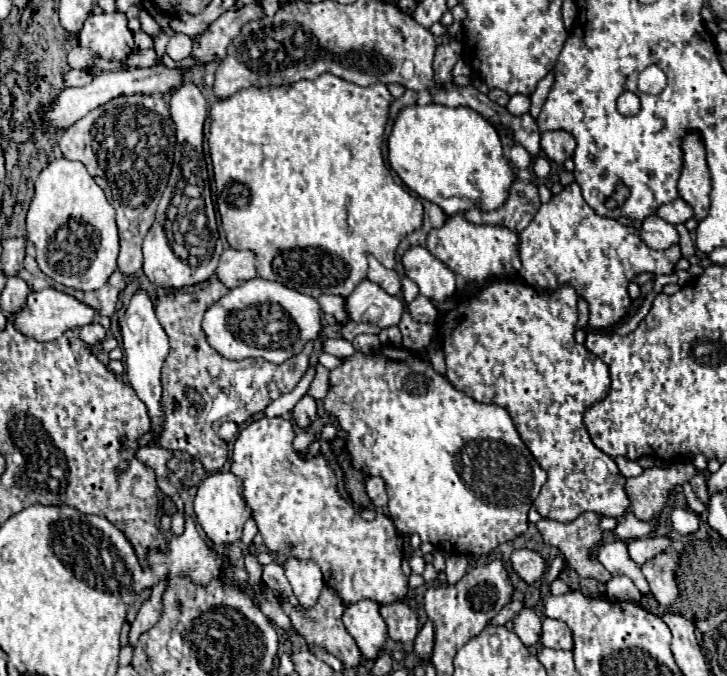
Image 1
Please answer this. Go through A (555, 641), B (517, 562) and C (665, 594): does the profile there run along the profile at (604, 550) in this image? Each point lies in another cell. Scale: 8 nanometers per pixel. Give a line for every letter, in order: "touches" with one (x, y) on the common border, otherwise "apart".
A: apart
B: apart
C: touches (646, 580)

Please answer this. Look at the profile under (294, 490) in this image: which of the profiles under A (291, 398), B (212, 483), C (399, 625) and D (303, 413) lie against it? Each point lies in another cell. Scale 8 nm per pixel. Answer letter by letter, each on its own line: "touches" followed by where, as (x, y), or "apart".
A: touches (275, 416)
B: touches (242, 490)
C: touches (391, 602)
D: touches (293, 422)

